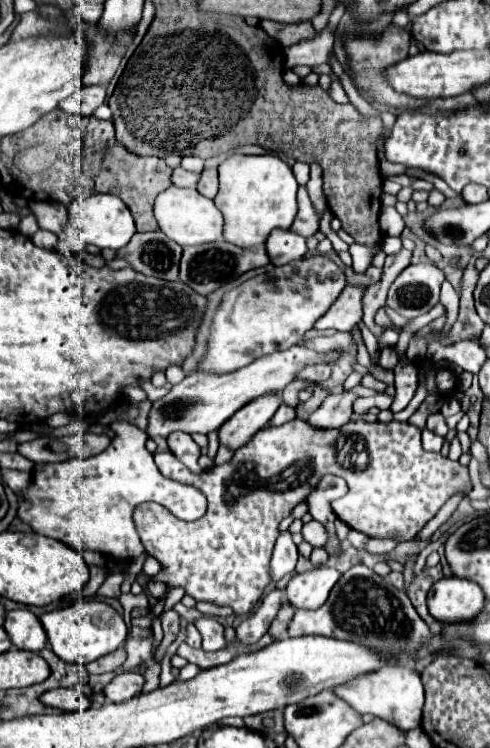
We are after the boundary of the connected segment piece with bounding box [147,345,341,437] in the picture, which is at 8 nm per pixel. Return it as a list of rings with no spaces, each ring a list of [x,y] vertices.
[[[293,345],[285,351],[275,351],[269,355],[263,355],[255,359],[253,363],[233,371],[233,373],[205,373],[197,371],[185,377],[181,383],[177,383],[169,395],[153,403],[153,409],[149,413],[149,427],[147,435],[163,435],[167,437],[173,431],[183,433],[211,433],[217,431],[235,411],[239,411],[243,405],[251,403],[253,399],[277,393],[281,395],[283,389],[295,381],[295,377],[309,365],[321,365],[321,363],[337,363],[341,357],[341,351],[329,351],[329,353],[317,353],[313,349],[307,349],[305,345]]]

